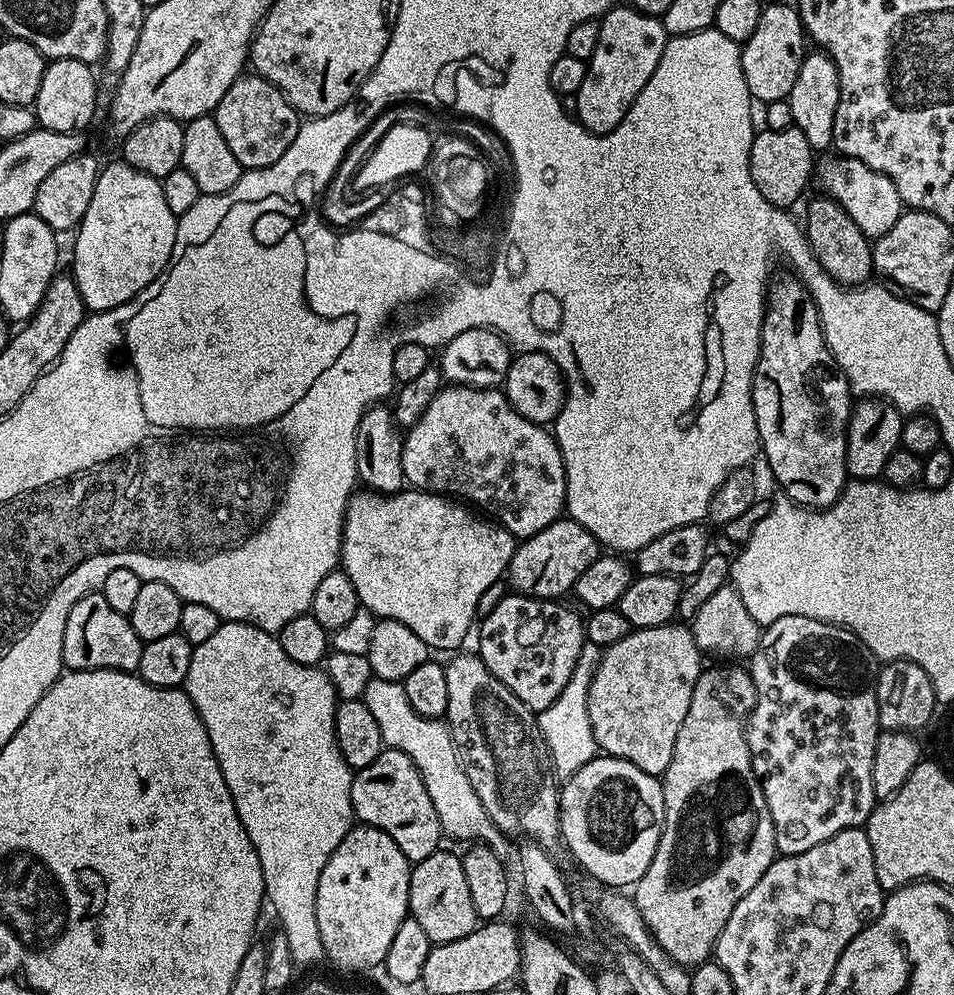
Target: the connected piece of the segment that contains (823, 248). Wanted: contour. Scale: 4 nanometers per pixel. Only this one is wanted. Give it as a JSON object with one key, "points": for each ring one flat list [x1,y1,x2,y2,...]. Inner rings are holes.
{"points":[[820,194,817,200,809,202,806,235,813,256,822,266,822,270,826,270,836,283,859,286,873,279,870,237,858,230,858,222,854,222,854,218,850,218,850,214,846,214,846,210,842,210,836,200,830,200,827,195]]}

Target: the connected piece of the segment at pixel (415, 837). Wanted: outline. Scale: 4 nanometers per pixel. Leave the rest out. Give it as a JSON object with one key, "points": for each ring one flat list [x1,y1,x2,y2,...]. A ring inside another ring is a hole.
{"points":[[385,748,370,766,353,775,352,811,361,825,390,834,409,862,430,858,430,854,441,847,442,833,438,814,434,814,434,802,430,802,430,794,426,794,426,786,414,762,410,762,402,750]]}

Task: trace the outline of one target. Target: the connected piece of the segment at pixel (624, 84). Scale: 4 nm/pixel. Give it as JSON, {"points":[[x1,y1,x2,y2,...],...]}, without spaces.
{"points":[[631,6,609,8,600,20,598,46,594,46,594,54,588,61,588,77,575,95,575,119,597,134,614,130,618,122,626,118,626,110,630,110,634,98,638,98,642,86,646,86,654,70,658,70,658,62,669,39,661,17,648,16]]}

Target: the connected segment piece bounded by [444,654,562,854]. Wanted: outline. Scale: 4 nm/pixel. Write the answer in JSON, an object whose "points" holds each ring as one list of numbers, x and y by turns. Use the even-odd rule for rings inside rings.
{"points":[[479,655,455,656,444,664,446,686,450,693,446,723,456,743,456,751,460,754,460,763,466,770,466,778,470,778,470,786,474,786,474,794,478,794,482,806,486,806,486,814,490,814,494,826,498,826,500,832,513,838,533,840,547,852,555,853,555,848,562,844,558,777,542,738,537,713,514,698,514,694,510,694,510,690,506,690,506,686,502,686,494,674,490,674]]}

